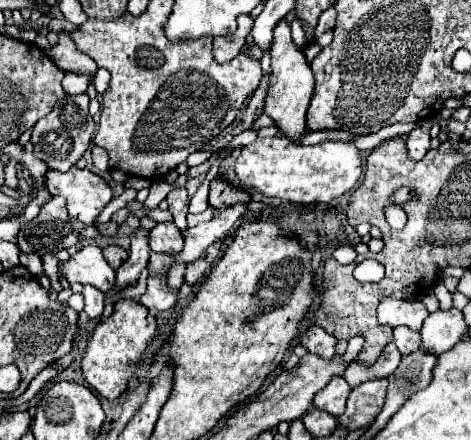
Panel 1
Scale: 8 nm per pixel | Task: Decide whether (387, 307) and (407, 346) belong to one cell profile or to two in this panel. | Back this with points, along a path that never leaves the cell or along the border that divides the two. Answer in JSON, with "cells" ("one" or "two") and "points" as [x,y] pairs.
{"cells":"two","points":[[393,328],[399,326],[406,326],[409,327],[413,332],[419,332]]}

